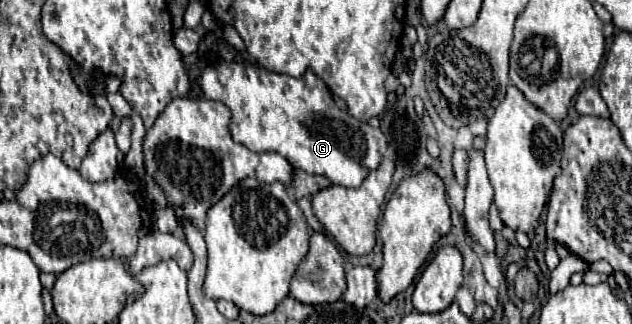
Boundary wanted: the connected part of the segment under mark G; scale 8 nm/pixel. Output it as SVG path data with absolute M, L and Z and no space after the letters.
M223 62L207 66L199 78L199 84L209 100L221 100L233 112L231 136L235 142L241 142L253 152L277 152L283 158L287 158L295 168L305 170L309 174L327 176L333 184L347 188L361 186L367 174L379 168L387 150L385 134L379 128L371 128L367 122L359 122L341 108L337 108L325 82L319 80L311 70L307 70L301 78L295 80L285 74L275 74L265 68L257 68L251 62Z

